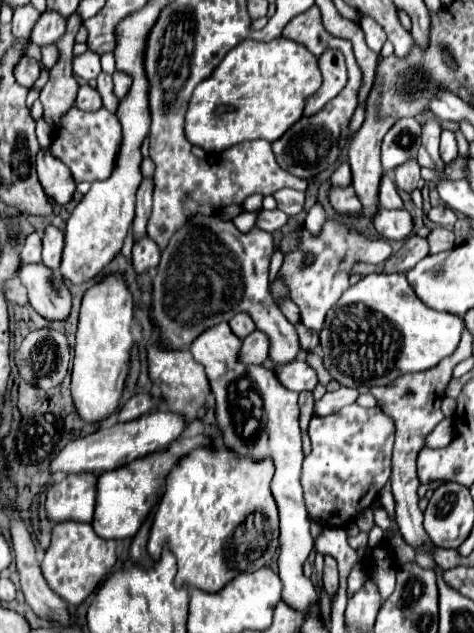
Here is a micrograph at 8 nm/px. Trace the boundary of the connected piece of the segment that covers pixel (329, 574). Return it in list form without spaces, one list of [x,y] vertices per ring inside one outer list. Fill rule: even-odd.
[[[324,556],[324,588],[330,598],[334,598],[338,592],[338,568],[332,556]]]

